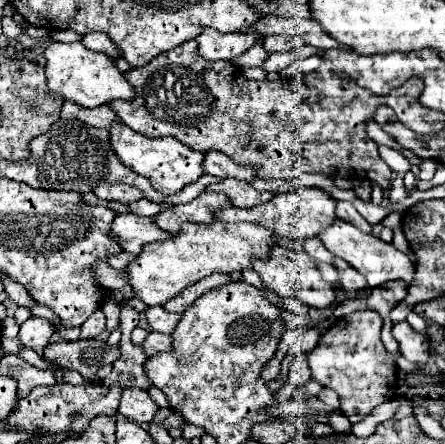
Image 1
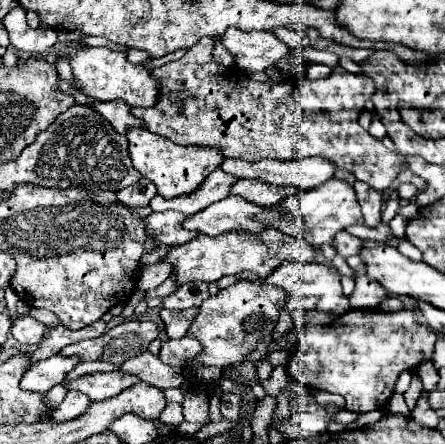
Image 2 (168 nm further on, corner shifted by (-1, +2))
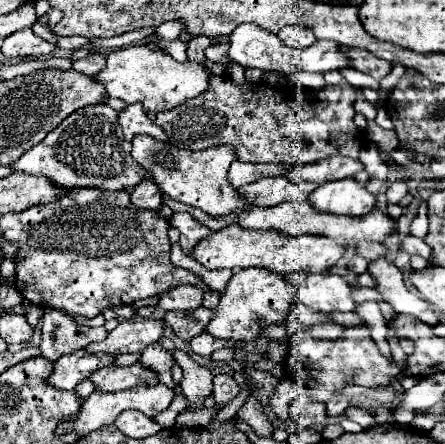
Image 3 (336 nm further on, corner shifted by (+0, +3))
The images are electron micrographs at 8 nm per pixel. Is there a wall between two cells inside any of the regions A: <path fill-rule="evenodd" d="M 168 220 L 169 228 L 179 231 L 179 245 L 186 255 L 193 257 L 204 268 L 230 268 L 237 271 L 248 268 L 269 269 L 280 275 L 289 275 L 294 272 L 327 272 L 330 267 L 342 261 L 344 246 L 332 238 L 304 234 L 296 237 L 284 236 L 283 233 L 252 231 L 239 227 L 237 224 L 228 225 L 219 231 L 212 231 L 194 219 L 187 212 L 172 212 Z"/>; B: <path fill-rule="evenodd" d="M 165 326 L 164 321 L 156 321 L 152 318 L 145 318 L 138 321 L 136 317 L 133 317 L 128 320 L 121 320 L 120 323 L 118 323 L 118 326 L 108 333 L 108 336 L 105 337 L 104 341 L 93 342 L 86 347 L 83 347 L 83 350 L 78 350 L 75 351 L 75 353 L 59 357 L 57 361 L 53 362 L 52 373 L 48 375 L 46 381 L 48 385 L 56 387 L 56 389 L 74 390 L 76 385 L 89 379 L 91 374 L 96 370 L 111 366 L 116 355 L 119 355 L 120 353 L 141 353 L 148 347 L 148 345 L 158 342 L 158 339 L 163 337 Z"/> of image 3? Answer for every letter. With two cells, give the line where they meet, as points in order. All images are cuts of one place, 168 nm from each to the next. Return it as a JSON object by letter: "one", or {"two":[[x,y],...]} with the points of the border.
{"A":{"two":[[212,233],[202,239],[189,252],[190,255]]},"B":{"two":[[83,350],[106,352],[114,356]]}}

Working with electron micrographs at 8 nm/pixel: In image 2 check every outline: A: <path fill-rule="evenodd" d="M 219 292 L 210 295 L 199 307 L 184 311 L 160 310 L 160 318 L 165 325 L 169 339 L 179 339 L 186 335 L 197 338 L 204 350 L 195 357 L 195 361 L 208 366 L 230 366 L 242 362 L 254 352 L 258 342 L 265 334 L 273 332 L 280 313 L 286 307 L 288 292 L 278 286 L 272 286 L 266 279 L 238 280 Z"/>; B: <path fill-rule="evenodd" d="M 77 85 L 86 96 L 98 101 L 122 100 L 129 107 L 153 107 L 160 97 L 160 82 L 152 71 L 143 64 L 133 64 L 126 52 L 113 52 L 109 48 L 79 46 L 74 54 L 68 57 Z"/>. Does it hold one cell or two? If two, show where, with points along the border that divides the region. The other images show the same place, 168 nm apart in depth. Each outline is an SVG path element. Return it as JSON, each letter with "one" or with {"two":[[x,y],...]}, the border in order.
{"A":{"two":[[199,307],[188,328],[188,334]]},"B":"one"}

